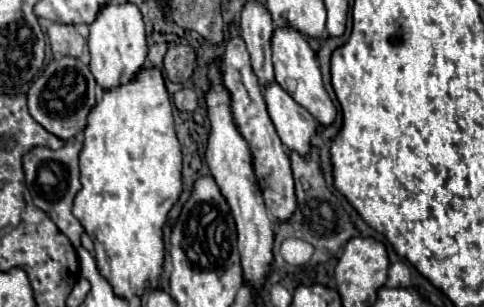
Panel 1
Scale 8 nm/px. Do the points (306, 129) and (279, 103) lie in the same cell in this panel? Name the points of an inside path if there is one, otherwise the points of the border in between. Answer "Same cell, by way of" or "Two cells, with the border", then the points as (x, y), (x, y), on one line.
Same cell, by way of (305, 127), (294, 114), (280, 111)

